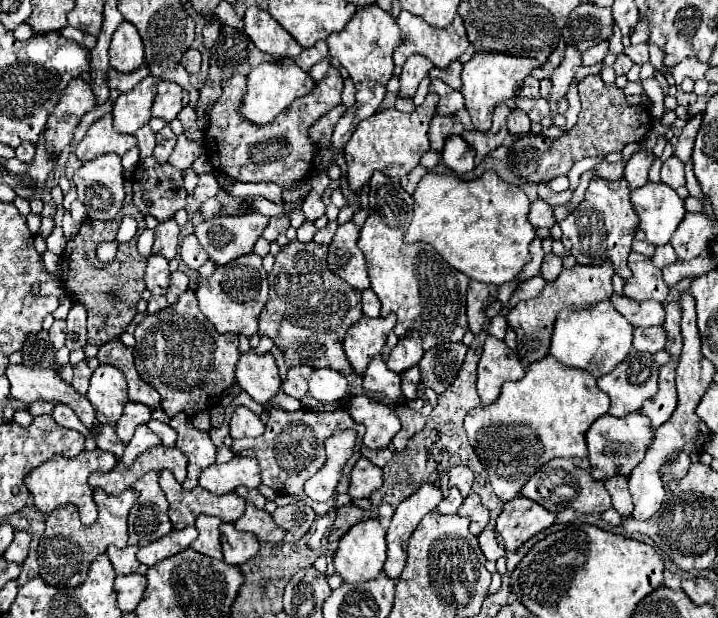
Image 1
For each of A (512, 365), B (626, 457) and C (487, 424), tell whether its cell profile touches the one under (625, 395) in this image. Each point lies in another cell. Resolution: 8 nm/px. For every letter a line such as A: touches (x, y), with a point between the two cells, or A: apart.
A: apart
B: touches (623, 415)
C: touches (604, 393)

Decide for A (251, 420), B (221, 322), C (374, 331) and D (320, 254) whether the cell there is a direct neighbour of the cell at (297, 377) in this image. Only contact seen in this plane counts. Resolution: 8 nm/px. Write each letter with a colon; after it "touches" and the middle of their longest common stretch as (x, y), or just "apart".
A: apart
B: apart
C: apart
D: touches (303, 364)

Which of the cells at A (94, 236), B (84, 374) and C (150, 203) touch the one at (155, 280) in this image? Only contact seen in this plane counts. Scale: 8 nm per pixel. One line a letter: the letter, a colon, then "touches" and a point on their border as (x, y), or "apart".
A: touches (143, 274)
B: apart
C: apart

